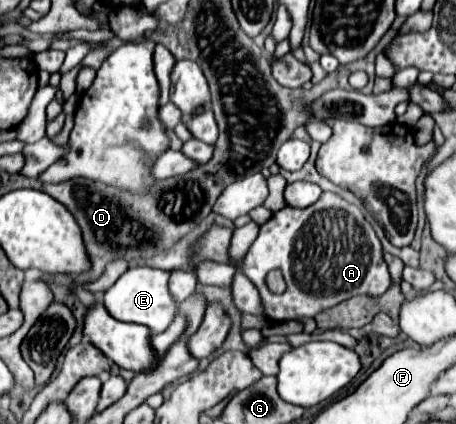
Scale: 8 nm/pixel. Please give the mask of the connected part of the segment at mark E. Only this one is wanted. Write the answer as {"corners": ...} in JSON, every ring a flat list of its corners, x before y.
{"corners":[[151,266,129,268,105,292,105,308,113,318,117,318,121,322,143,324,153,334,163,332,163,328,167,328,167,324,171,324,171,320,177,314,177,304,175,304,175,300,171,300,167,280,169,280,169,272,165,272,165,270,157,270,157,268,151,268]]}

